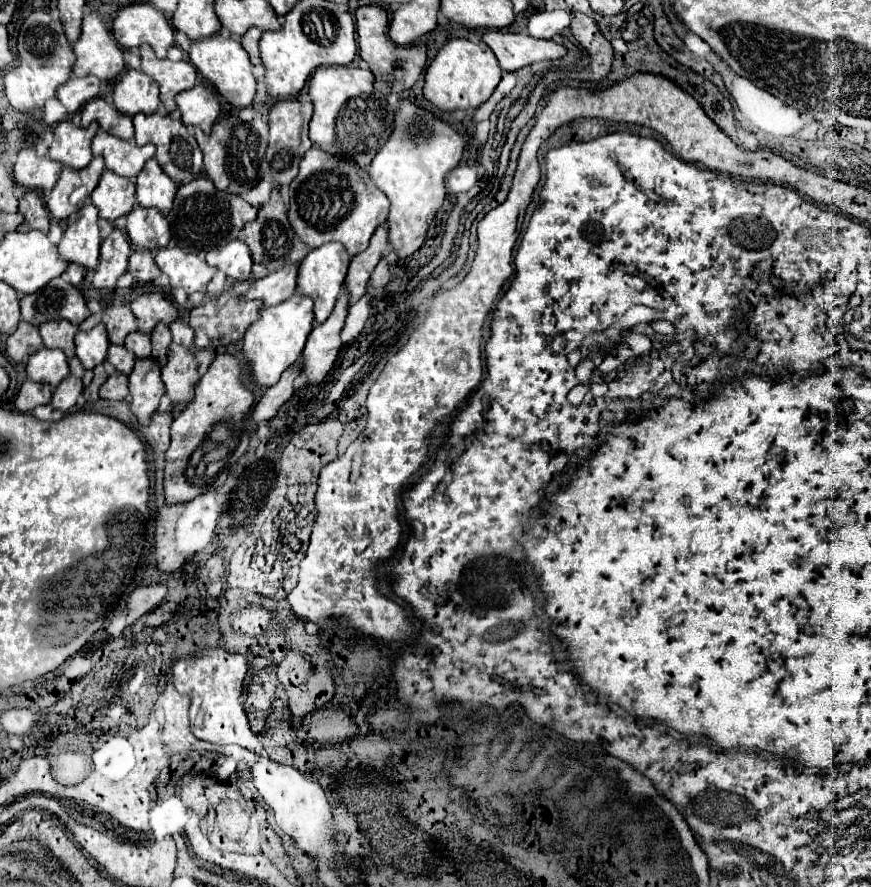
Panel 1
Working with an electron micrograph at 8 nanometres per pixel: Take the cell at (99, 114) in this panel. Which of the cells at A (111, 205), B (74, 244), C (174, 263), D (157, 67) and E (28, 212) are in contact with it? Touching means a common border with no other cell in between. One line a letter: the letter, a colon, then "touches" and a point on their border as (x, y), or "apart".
A: apart
B: apart
C: apart
D: apart
E: apart

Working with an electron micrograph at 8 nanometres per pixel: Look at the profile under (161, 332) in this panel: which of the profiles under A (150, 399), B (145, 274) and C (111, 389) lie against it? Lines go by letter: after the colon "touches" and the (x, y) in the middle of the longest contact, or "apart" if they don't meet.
A: touches (157, 362)
B: apart
C: apart

